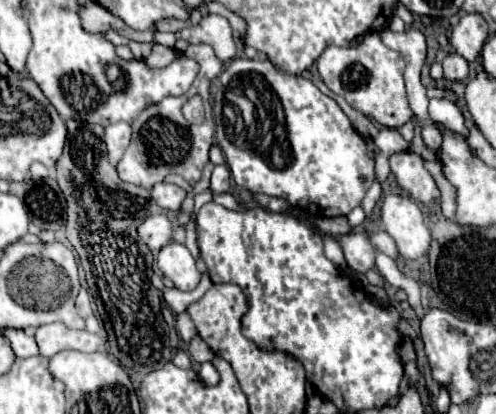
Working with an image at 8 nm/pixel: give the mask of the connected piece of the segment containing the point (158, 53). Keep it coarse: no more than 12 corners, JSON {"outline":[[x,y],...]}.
{"outline":[[154,45],[148,59],[150,67],[166,67],[174,57],[176,49]]}

